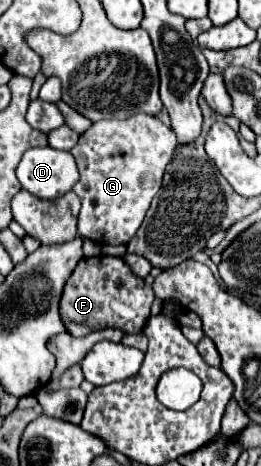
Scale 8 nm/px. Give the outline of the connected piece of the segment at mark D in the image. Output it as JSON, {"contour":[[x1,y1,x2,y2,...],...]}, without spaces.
{"contour":[[51,146,31,148,23,154,17,166,21,186,37,198,59,198,79,180,77,162,71,152,61,152]]}

